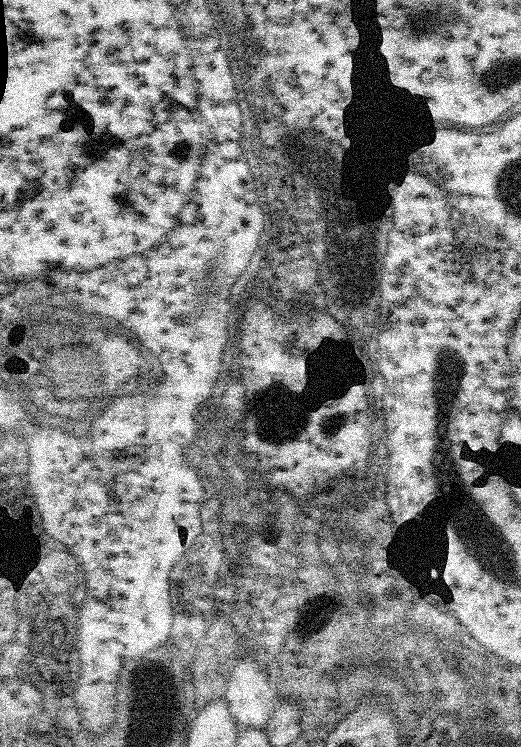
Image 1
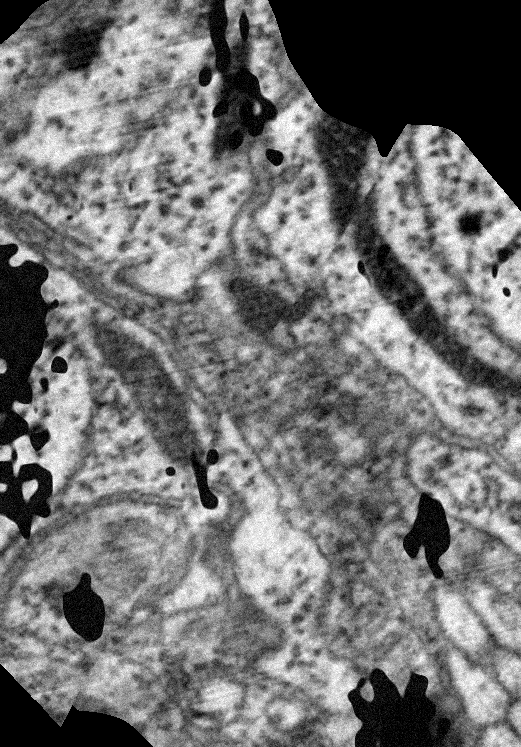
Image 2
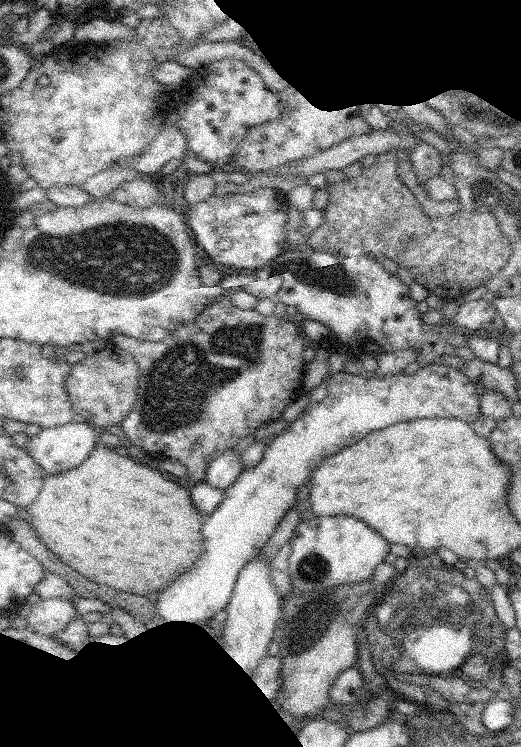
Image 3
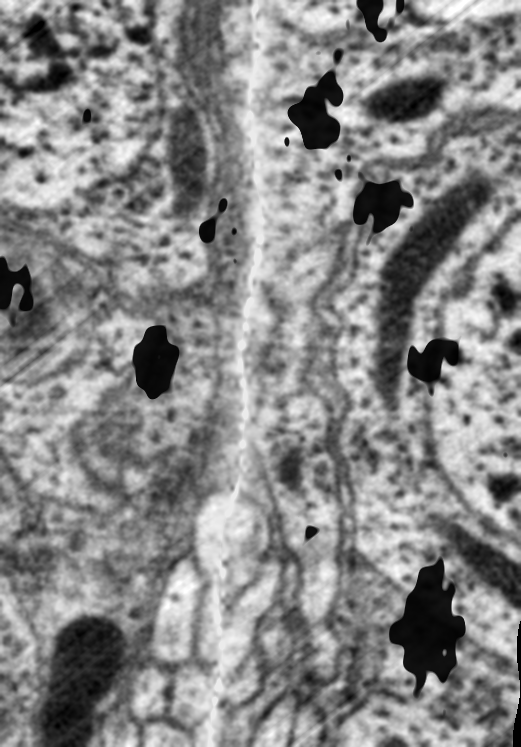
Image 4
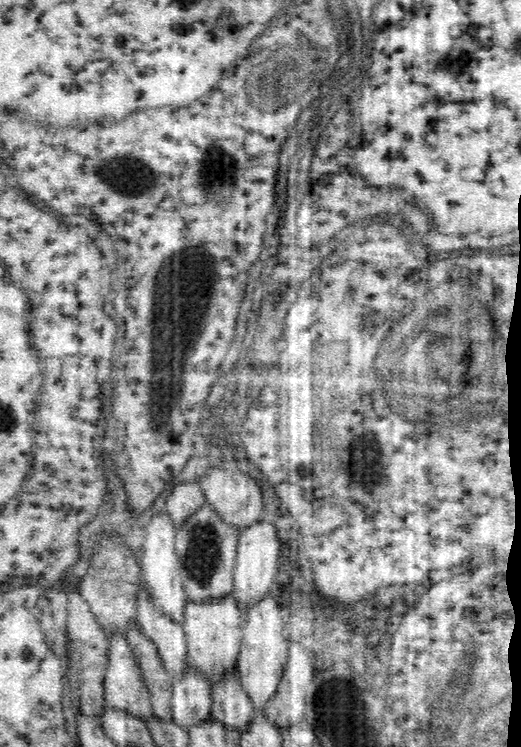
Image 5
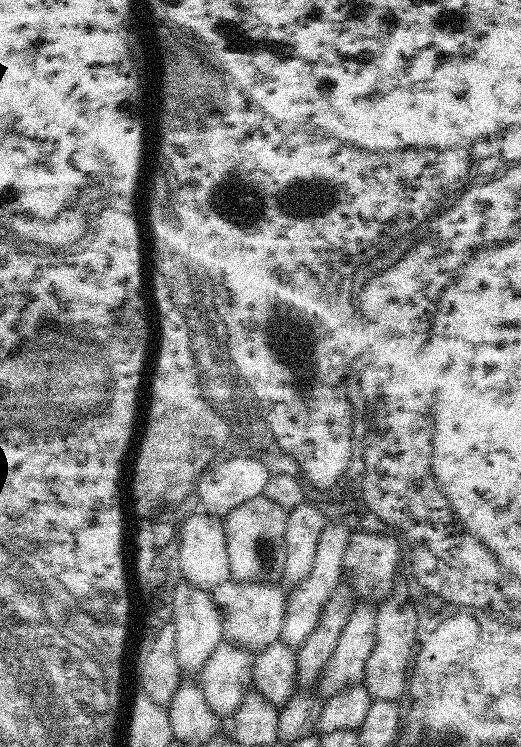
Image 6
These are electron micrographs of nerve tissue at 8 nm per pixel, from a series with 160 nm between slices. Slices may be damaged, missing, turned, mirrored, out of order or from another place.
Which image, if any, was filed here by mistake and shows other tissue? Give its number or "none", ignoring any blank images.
3

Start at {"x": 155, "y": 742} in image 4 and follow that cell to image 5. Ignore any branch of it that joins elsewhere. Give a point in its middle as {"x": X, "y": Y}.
{"x": 230, "y": 709}

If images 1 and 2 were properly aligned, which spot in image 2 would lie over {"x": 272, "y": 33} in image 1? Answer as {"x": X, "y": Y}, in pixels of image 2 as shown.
{"x": 43, "y": 188}

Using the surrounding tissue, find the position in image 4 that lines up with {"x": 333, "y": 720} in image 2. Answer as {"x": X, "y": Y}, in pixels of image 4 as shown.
{"x": 44, "y": 578}

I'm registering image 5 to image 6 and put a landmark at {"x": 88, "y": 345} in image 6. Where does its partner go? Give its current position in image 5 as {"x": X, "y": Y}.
{"x": 422, "y": 337}

